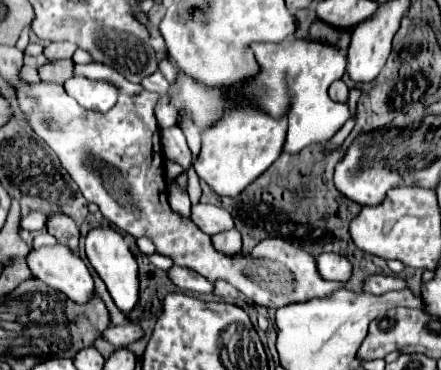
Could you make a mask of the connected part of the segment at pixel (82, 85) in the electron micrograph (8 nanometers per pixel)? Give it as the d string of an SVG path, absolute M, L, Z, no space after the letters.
M74 76L64 84L66 92L78 100L80 106L86 110L96 110L96 112L108 112L118 98L116 86L110 82L100 82L100 80L88 80L84 76Z

